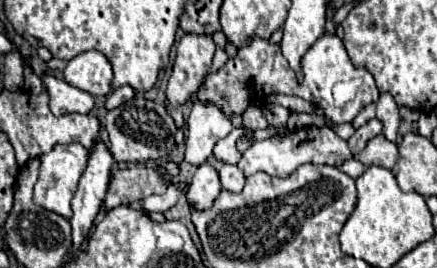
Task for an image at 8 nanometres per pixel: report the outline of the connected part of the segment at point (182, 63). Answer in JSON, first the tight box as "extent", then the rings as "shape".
{"extent":[167,35,215,105],"shape":[[[183,35],[167,83],[167,99],[171,105],[183,105],[199,91],[211,69],[213,55],[215,43],[209,35]]]}

